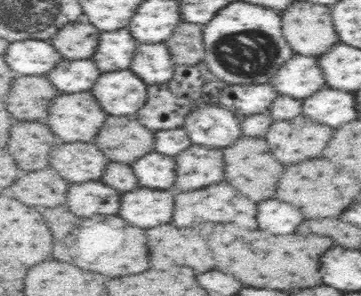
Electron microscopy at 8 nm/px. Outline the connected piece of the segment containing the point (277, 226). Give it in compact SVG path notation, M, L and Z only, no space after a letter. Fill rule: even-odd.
M269 199L257 203L257 223L259 229L271 231L273 235L287 235L293 233L303 223L303 215L293 205Z

